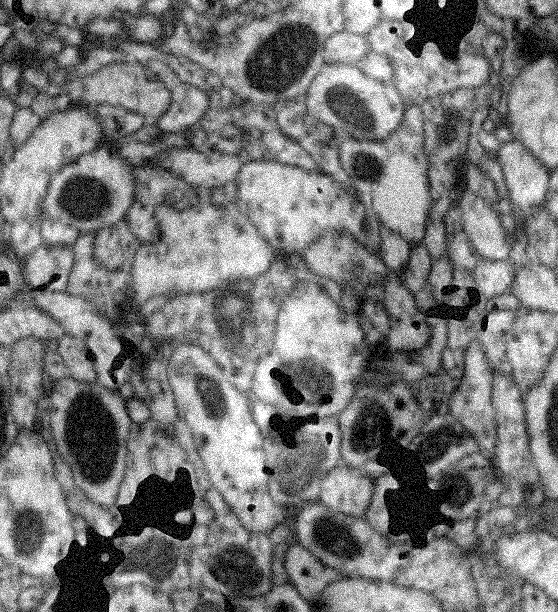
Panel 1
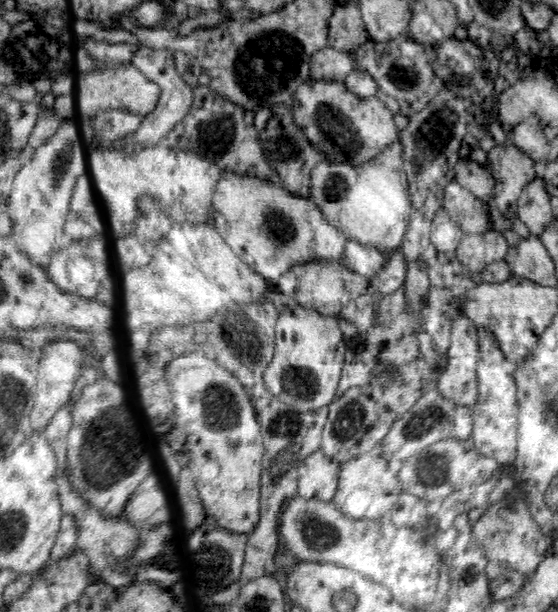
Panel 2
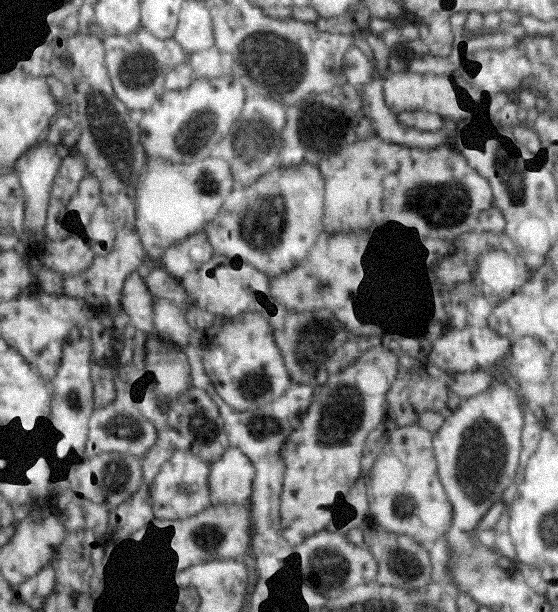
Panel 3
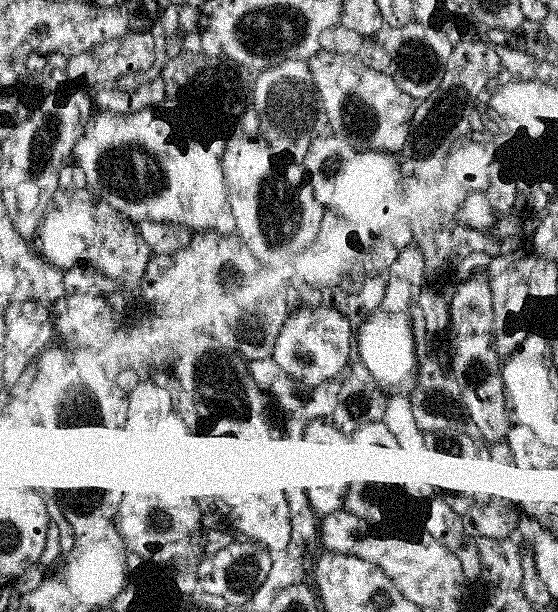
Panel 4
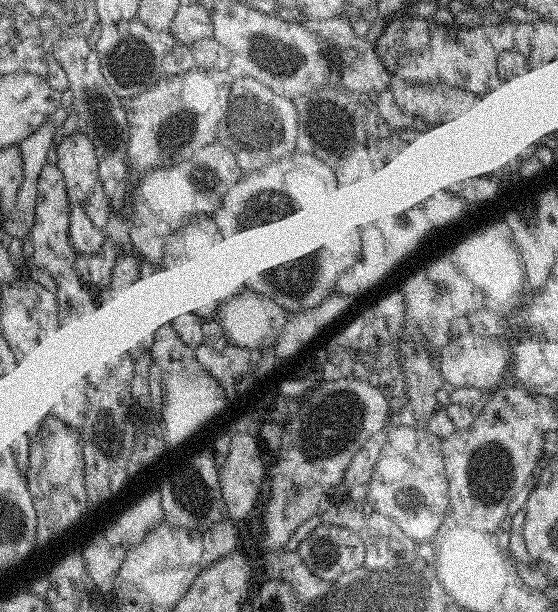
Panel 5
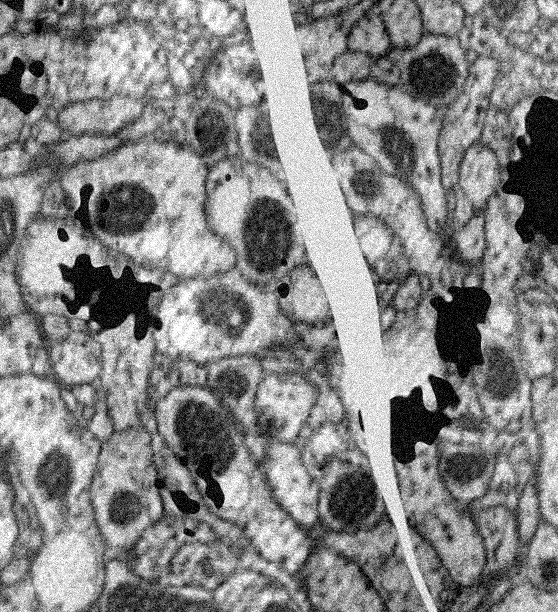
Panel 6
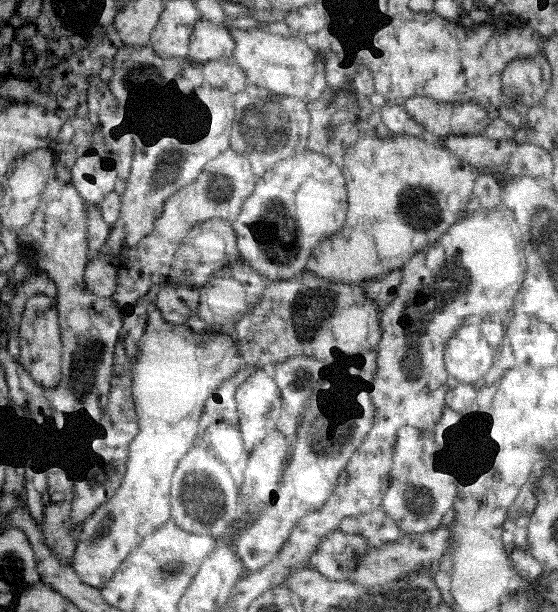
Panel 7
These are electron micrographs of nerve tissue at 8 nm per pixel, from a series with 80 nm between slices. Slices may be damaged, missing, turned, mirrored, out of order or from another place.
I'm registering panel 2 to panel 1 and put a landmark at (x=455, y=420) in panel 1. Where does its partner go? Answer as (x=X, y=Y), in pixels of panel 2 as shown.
(x=440, y=402)

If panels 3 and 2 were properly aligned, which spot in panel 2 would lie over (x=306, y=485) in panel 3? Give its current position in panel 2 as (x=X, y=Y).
(x=240, y=482)

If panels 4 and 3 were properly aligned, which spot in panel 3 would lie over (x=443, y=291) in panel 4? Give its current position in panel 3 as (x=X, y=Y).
(x=108, y=324)

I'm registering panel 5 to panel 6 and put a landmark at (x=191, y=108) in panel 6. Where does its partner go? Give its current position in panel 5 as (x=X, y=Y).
(x=350, y=102)

